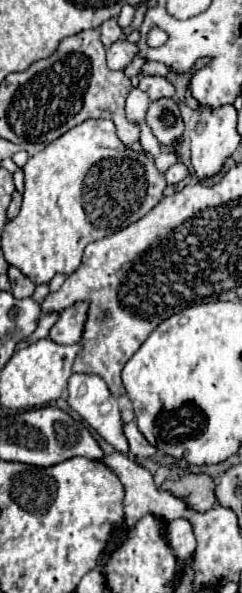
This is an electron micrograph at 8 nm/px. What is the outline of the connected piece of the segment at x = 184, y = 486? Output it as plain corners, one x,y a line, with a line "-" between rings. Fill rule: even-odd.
189,474
179,480
165,480
161,490
167,490
185,500
187,508
195,512
207,512
215,504
213,478
207,474

